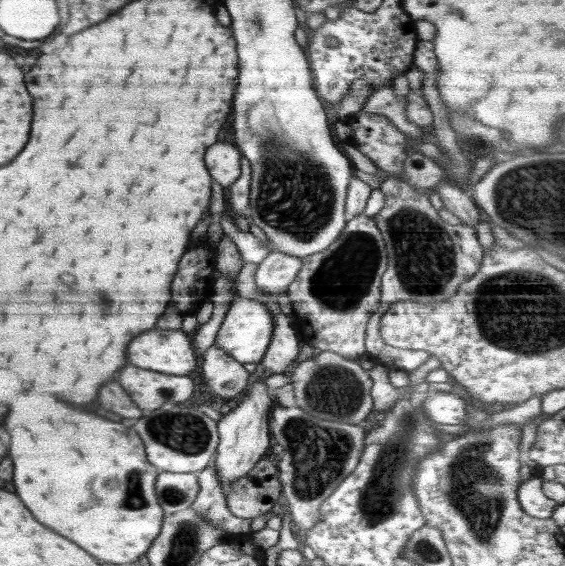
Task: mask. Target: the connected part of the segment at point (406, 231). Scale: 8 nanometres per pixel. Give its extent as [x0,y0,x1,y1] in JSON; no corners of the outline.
[365,177,483,373]

